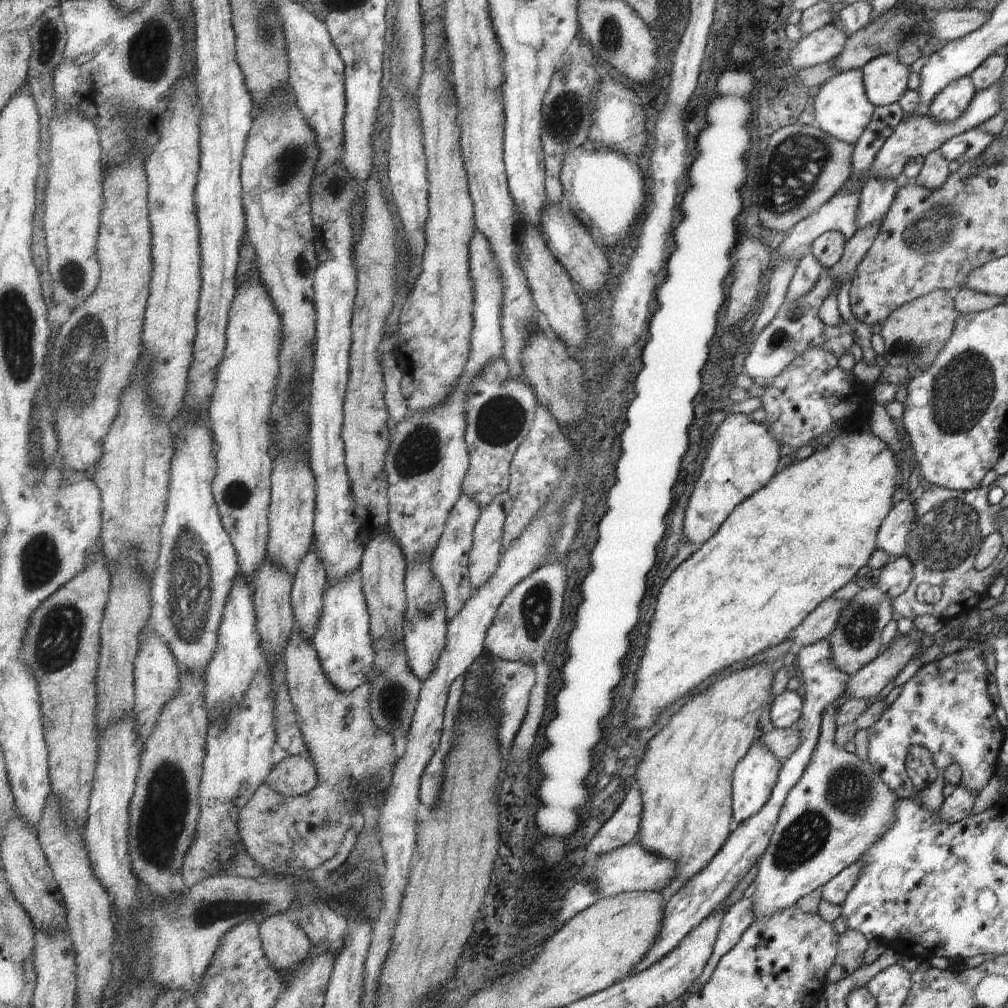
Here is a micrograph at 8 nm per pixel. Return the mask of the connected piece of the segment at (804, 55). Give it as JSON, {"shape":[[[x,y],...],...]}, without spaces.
{"shape":[[[829,23],[813,32],[803,35],[795,48],[789,52],[787,64],[795,71],[811,68],[837,58],[847,42],[847,34],[843,34],[839,27]]]}

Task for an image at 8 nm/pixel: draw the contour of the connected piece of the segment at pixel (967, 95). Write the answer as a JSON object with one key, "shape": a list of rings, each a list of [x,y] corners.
{"shape":[[[969,76],[957,78],[935,94],[927,106],[927,116],[935,122],[953,122],[965,112],[974,94],[975,88]]]}

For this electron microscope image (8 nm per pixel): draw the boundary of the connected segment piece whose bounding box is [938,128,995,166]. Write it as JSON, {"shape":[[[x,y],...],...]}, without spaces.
{"shape":[[[979,128],[962,132],[939,146],[939,154],[949,162],[964,165],[981,154],[989,146],[995,136],[991,132],[981,131]]]}

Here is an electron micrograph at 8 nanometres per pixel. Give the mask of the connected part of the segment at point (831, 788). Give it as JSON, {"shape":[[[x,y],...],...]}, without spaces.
{"shape":[[[839,702],[828,704],[821,713],[820,730],[801,776],[789,788],[777,815],[769,842],[755,866],[755,892],[750,896],[751,912],[754,920],[765,918],[765,914],[775,914],[777,910],[785,910],[793,906],[799,898],[813,892],[815,888],[827,884],[833,876],[845,870],[851,863],[858,861],[861,854],[873,846],[873,842],[889,830],[893,822],[893,809],[897,798],[883,782],[873,774],[869,760],[859,759],[854,753],[835,744],[834,736],[835,706]]]}

